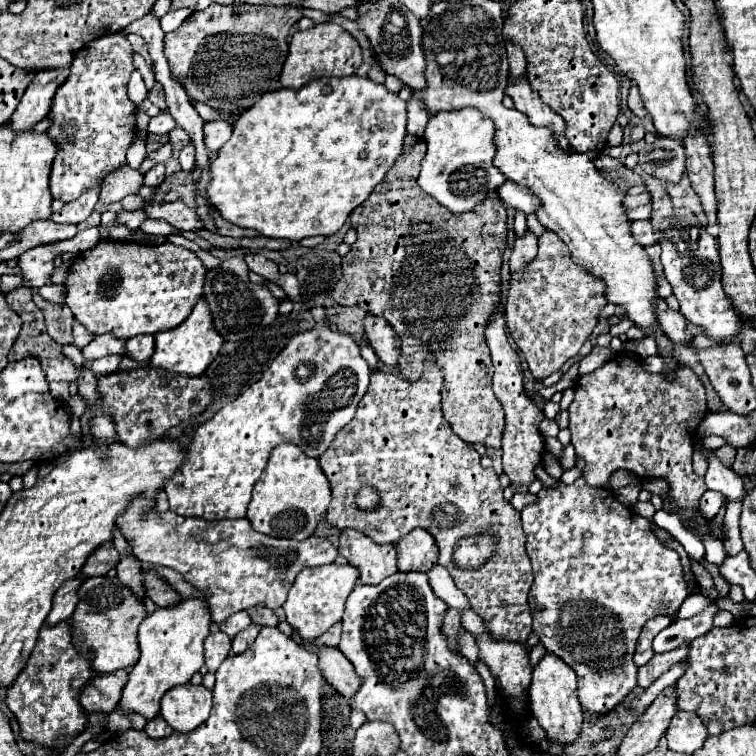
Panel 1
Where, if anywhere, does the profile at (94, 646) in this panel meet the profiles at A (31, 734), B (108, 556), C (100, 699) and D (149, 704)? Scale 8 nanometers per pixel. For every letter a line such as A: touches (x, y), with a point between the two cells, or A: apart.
A: touches (77, 649)
B: touches (93, 576)
C: touches (115, 671)
D: touches (138, 644)

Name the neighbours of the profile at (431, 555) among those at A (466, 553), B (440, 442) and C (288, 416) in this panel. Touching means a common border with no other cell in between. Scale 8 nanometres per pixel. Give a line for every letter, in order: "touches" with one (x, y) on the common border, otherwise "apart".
A: apart
B: touches (427, 532)
C: apart

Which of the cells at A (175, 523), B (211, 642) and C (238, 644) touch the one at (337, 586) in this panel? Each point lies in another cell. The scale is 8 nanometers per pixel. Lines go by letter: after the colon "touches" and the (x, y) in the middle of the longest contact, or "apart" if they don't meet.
A: touches (297, 575)
B: apart
C: apart

